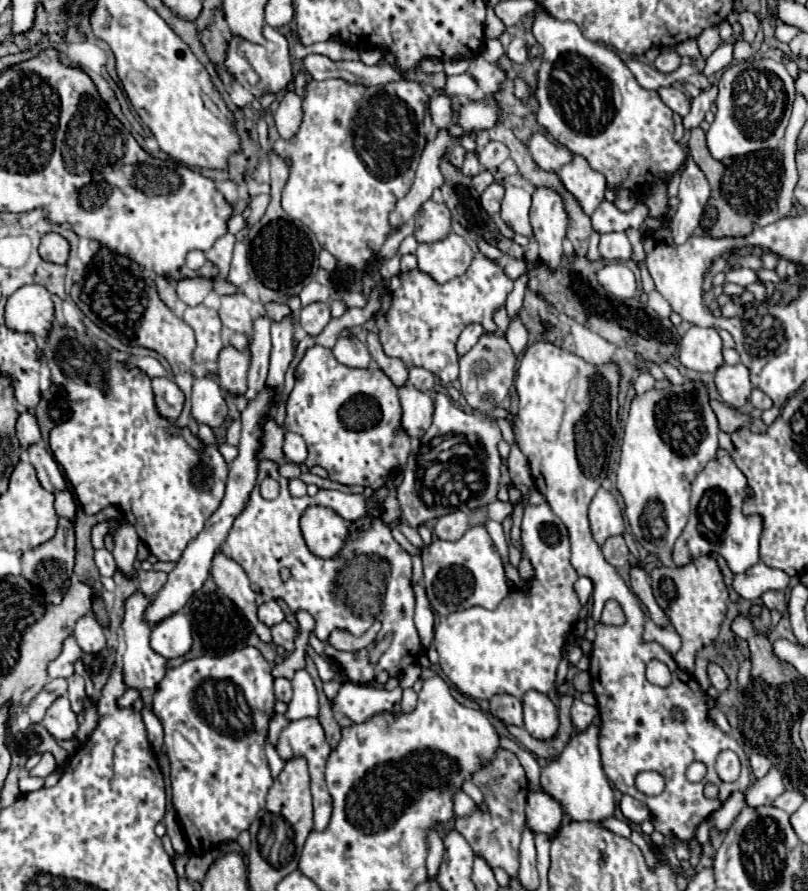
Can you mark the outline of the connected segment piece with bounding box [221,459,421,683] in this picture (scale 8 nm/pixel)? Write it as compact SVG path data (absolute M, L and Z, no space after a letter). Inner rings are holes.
M263 459L263 461L259 463L259 477L257 477L257 481L259 481L259 483L257 483L257 485L255 485L255 489L253 489L253 493L251 493L251 497L249 497L249 503L247 503L247 507L245 507L245 511L243 511L243 513L239 515L239 519L235 519L235 523L233 523L233 529L229 531L229 537L227 537L227 541L223 543L223 547L221 547L221 553L223 553L223 555L227 555L229 559L233 559L235 563L239 563L239 565L243 567L243 571L247 573L247 577L249 577L249 581L251 581L251 589L253 589L253 591L257 593L257 605L263 605L263 603L267 603L269 599L289 599L289 603L291 603L291 607L295 607L295 605L293 605L293 601L291 601L291 597L295 599L295 593L297 593L297 611L307 611L307 613L311 613L311 615L313 615L313 619L315 619L315 631L313 631L313 633L315 633L315 635L317 635L317 637L319 637L321 641L325 641L325 643L327 643L327 639L329 639L329 635L331 635L331 631L333 631L335 627L341 627L341 629L347 629L347 631L351 631L351 633L353 633L355 637L361 637L363 633L367 633L367 629L369 629L369 627L371 627L371 625L373 625L375 621L379 621L379 623L381 623L383 627L381 627L381 631L379 631L379 633L377 634L374 642L378 643L381 641L381 639L385 639L385 635L387 635L387 633L391 633L391 635L393 635L393 639L391 639L391 647L389 647L389 649L387 649L387 651L385 651L385 653L381 655L381 659L379 659L379 665L377 665L377 667L373 667L373 665L369 663L368 653L372 649L370 648L370 646L365 647L363 649L359 649L359 651L351 651L351 653L349 653L349 651L339 651L339 649L335 649L333 645L329 645L329 643L327 643L327 647L325 647L325 653L327 653L327 655L329 655L331 659L335 659L335 663L337 663L337 665L341 667L341 671L343 671L343 673L345 673L345 675L349 677L349 681L353 681L353 683L371 683L371 681L375 679L375 675L377 675L377 671L387 671L387 673L389 673L389 677L399 677L399 675L401 675L401 671L403 671L405 667L409 667L411 663L415 663L415 659L417 659L417 655L419 655L419 649L421 649L421 641L419 641L419 635L417 635L417 629L415 629L415 623L413 623L413 589L411 589L411 555L409 555L409 553L407 553L405 549L401 549L401 545L399 545L399 543L397 543L397 541L395 541L395 539L391 537L391 529L389 529L389 527L387 527L387 525L385 525L385 523L383 523L383 521L381 521L381 519L379 519L377 515L373 515L373 513L369 513L369 511L367 511L367 505L365 505L365 497L363 497L363 495L347 495L347 493L341 493L341 491L325 491L325 489L319 489L319 493L317 493L315 497L309 497L309 495L305 495L305 497L299 497L299 499L295 499L295 497L291 497L291 495L289 495L289 479L285 479L285 477L281 477L281 475L279 475L279 465L277 465L275 461L269 461L269 459ZM265 477L273 477L273 479L275 479L275 481L277 481L277 483L281 485L281 493L279 493L279 497L277 497L277 499L273 499L273 501L267 501L267 499L263 499L263 497L259 495L259 483L261 483L261 481L263 481ZM313 505L321 505L321 507L329 507L329 509L331 509L331 511L335 511L335 513L337 513L339 517L343 517L343 519L347 521L347 523L355 523L355 521L359 521L359 519L363 519L363 517L369 517L369 515L373 515L373 521L371 521L371 525L369 525L367 529L365 529L365 527L357 527L357 529L351 529L351 531L349 531L349 535L347 535L347 539L345 539L345 545L341 547L341 551L337 553L337 557L331 557L331 559L323 559L323 557L317 557L315 553L311 553L311 551L309 551L309 547L307 547L307 543L305 543L305 537L303 537L303 533L301 533L301 527L299 527L299 521L301 521L301 515L305 513L305 509L307 509L307 507L313 507ZM283 567L287 567L287 569L291 571L291 579L289 579L287 583L283 583L283 581L281 581L281 577L279 577L279 571L281 571Z

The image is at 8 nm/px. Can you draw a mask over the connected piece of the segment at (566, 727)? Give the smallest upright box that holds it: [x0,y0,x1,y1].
[507,693,573,759]

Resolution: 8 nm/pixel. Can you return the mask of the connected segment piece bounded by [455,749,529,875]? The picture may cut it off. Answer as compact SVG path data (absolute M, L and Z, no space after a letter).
M499 749L491 763L473 773L473 783L483 793L483 803L469 817L455 817L455 829L467 839L477 855L483 855L491 867L501 867L509 875L519 871L519 841L525 823L525 799L527 799L527 775L517 755Z

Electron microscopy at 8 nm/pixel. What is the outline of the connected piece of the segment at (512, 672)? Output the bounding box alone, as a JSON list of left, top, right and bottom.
[433,503,581,699]

